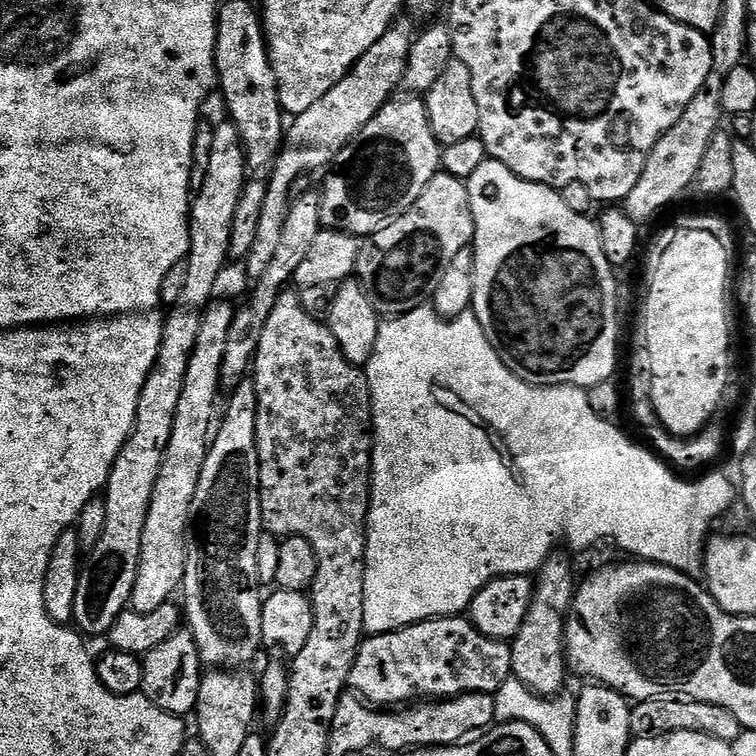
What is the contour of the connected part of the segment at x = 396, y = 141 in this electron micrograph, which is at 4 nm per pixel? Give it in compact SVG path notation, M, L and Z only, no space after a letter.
M416 94L397 95L384 104L382 110L378 110L378 114L374 114L374 118L370 118L370 122L366 122L366 126L362 126L362 130L358 130L352 141L337 154L334 167L327 173L329 176L324 180L320 195L321 225L338 232L348 232L357 238L373 236L379 228L386 227L391 220L408 212L414 202L418 202L430 178L441 171L441 151L442 145L430 130L427 103Z

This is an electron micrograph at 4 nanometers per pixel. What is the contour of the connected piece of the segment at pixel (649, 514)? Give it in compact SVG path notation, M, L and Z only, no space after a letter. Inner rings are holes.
M425 306L425 307L422 307L422 308L416 308L416 309L414 309L414 310L413 310L413 311L412 311L412 312L408 312L408 313L406 313L406 315L404 315L404 316L397 316L397 317L395 317L395 318L388 318L388 319L385 319L385 320L384 320L384 321L383 321L383 324L382 324L382 327L381 327L381 329L380 329L380 333L379 333L379 334L378 334L378 342L374 342L374 354L373 354L373 356L372 356L372 357L371 357L371 358L370 358L370 362L369 362L369 363L368 363L368 364L367 364L367 365L366 365L366 375L367 375L367 378L368 378L368 385L369 385L369 386L370 386L370 394L371 394L371 395L372 395L372 431L373 431L373 433L374 433L374 435L373 435L373 437L372 437L372 501L371 501L371 502L370 502L370 506L369 506L369 507L368 507L368 530L367 530L367 533L366 533L366 535L367 535L367 537L368 537L368 541L367 541L367 542L366 542L366 546L365 546L365 547L364 547L364 631L365 631L365 633L368 633L368 634L375 634L375 633L378 633L378 632L393 632L393 631L394 631L394 630L398 630L398 629L399 629L399 628L405 628L405 627L406 627L406 626L410 626L410 625L411 625L411 624L417 624L417 623L418 623L418 622L422 622L422 621L423 621L423 620L435 620L435 619L436 619L436 617L437 617L437 616L454 616L454 615L457 615L457 614L460 614L460 613L463 613L463 612L464 612L464 611L465 611L465 610L468 610L468 609L471 609L471 607L472 607L472 599L473 599L473 598L474 598L474 597L475 597L475 596L476 596L476 594L477 594L477 592L480 592L480 591L482 591L482 589L483 589L483 588L485 588L485 587L486 587L486 586L487 586L487 585L488 585L488 584L489 584L489 583L490 583L490 582L491 582L491 581L492 581L492 580L497 580L497 579L498 579L498 578L499 578L499 577L500 577L500 576L526 576L526 577L531 577L531 576L532 576L532 575L533 575L533 574L535 574L535 573L537 573L537 572L539 572L539 571L540 571L540 567L541 567L541 566L543 566L543 564L545 564L545 563L546 563L546 561L548 561L548 557L549 557L549 556L551 556L551 555L553 555L553 553L555 553L555 552L556 552L556 551L557 551L557 548L556 548L556 543L558 543L558 542L559 542L559 540L565 540L565 542L566 542L566 543L568 543L568 544L569 544L569 546L570 546L570 547L572 547L572 548L573 548L573 550L574 550L574 551L576 551L576 552L584 552L584 551L586 551L586 550L587 550L587 548L588 548L588 547L590 547L590 546L591 546L591 544L596 544L596 543L598 543L598 542L599 542L599 540L616 540L616 544L617 544L617 546L618 546L618 547L620 547L620 548L621 548L621 550L622 550L622 551L624 551L624 552L629 552L629 554L630 554L630 555L632 555L632 556L629 556L629 557L632 557L632 558L639 558L639 559L640 559L640 560L641 560L641 561L644 561L644 562L651 562L651 563L654 563L654 564L665 564L665 565L666 565L666 566L670 566L670 567L671 567L671 568L677 568L677 569L678 569L678 570L679 570L679 571L680 571L680 572L686 572L686 573L689 573L689 574L696 574L696 573L699 573L699 572L700 572L700 571L701 571L701 568L702 568L702 557L703 557L703 555L704 555L704 545L705 545L705 543L706 543L706 541L707 541L707 540L708 540L708 539L709 539L709 536L710 536L710 533L711 533L711 532L712 532L712 531L713 531L713 529L712 529L712 530L711 530L711 528L712 528L712 523L714 523L714 522L715 522L715 520L716 520L716 519L718 519L718 518L719 518L719 516L720 516L720 515L722 515L722 514L723 514L723 512L724 512L724 511L726 511L726 510L727 510L727 508L728 508L728 507L730 507L730 506L731 506L731 504L732 504L732 499L734 499L734 498L735 498L735 496L736 496L736 499L737 499L737 496L738 496L738 488L737 488L737 485L736 485L736 488L735 488L735 486L734 486L734 485L732 485L732 484L731 484L731 482L730 482L730 481L728 481L728 480L727 480L727 478L726 478L726 477L724 477L724 476L723 476L723 474L722 474L722 473L720 473L720 472L712 472L712 471L709 471L709 472L708 472L708 473L707 473L707 474L704 474L704 475L708 475L708 474L709 474L709 476L704 476L704 477L702 477L702 478L701 478L701 480L696 480L696 481L694 481L694 482L693 482L693 484L687 484L687 482L686 482L686 481L684 481L684 480L679 480L679 478L680 478L680 479L684 479L684 478L681 478L681 477L680 477L680 476L679 476L679 475L677 475L677 473L676 473L676 472L675 472L675 471L673 471L673 469L672 469L672 468L671 468L671 467L669 467L669 465L668 465L668 464L667 464L667 463L665 463L665 461L664 461L664 460L663 460L663 459L661 459L661 457L660 457L660 456L659 456L659 455L656 455L656 454L653 454L653 453L652 453L652 452L651 452L651 451L649 451L649 449L648 449L648 448L647 448L647 447L645 447L645 448L646 448L646 449L644 449L644 448L639 448L639 446L638 446L638 445L636 445L636 444L635 444L635 442L634 442L634 441L632 441L632 440L627 440L627 438L626 438L626 437L624 437L624 436L623 436L623 434L622 434L622 433L620 433L620 432L619 432L619 430L618 430L618 429L616 429L616 428L615 428L615 427L616 427L616 426L617 426L617 425L616 425L616 424L615 424L615 423L613 423L613 421L610 421L610 420L603 420L603 418L601 418L601 416L599 416L599 415L598 415L598 414L594 414L594 410L593 410L593 409L592 409L592 407L591 407L591 406L590 406L590 402L589 402L589 401L588 401L588 398L589 398L589 393L588 393L588 392L587 392L587 391L585 391L585 389L582 389L582 388L575 388L575 387L574 387L574 386L570 386L570 385L569 385L569 384L546 384L546 385L543 385L543 386L541 386L541 385L538 385L538 384L527 384L527 382L525 382L525 380L523 380L523 379L522 379L522 378L518 378L518 377L517 377L517 376L516 376L516 375L515 375L515 374L513 374L513 372L512 372L512 371L510 371L510 369L508 369L508 367L506 367L506 366L505 366L505 365L504 365L504 363L503 363L503 362L502 362L502 358L501 358L501 357L500 357L500 356L499 356L499 354L497 354L497 353L496 353L496 348L495 348L495 346L493 346L493 344L491 344L491 343L490 343L490 342L489 342L489 341L488 341L488 339L487 339L487 338L486 338L486 334L485 334L485 333L484 333L484 331L483 331L483 330L482 330L482 326L481 326L481 325L480 325L480 324L479 324L479 322L477 322L477 320L476 320L476 317L475 317L475 316L473 316L473 315L471 315L471 314L465 314L465 315L463 315L463 316L458 316L458 317L456 317L456 319L454 319L454 320L444 320L444 319L443 319L443 318L442 318L442 317L440 317L440 316L439 316L439 314L438 314L438 313L437 313L437 312L436 312L436 309L435 309L435 308L433 308L433 307L431 307L431 306Z

